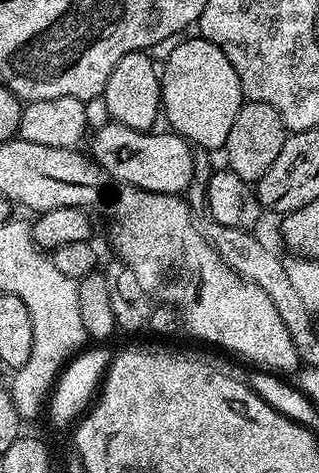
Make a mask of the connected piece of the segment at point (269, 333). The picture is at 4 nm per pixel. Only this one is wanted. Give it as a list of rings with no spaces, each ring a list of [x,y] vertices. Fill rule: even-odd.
[[[123,187],[118,191],[120,193],[115,201],[115,223],[111,227],[111,245],[115,248],[115,257],[133,271],[137,283],[147,292],[152,302],[166,303],[176,310],[184,308],[183,325],[197,340],[220,345],[255,365],[261,365],[257,367],[272,374],[294,374],[301,365],[297,347],[294,346],[289,330],[281,321],[272,299],[269,299],[269,295],[260,286],[232,270],[218,251],[198,234],[199,226],[186,200],[174,193],[150,193],[130,187]],[[187,289],[199,289],[199,294],[188,305]]]

